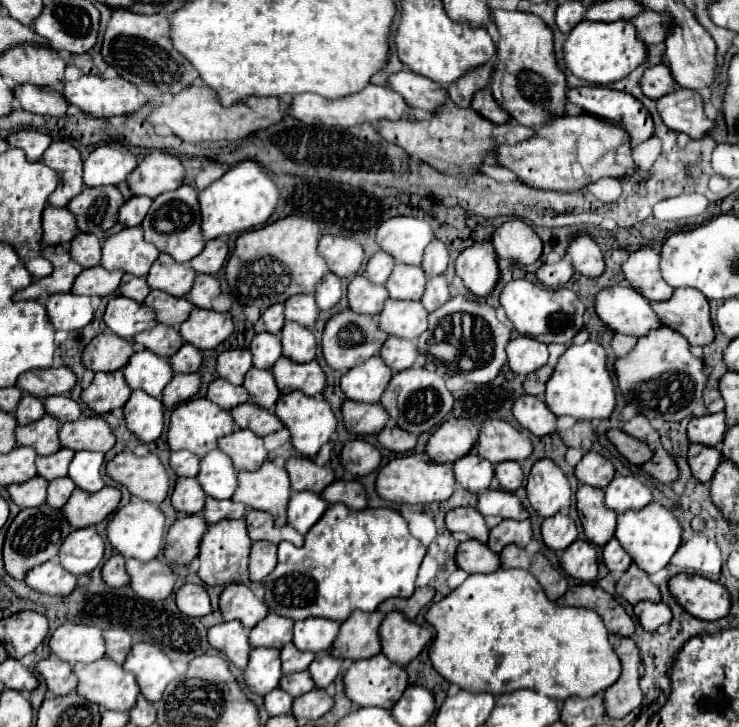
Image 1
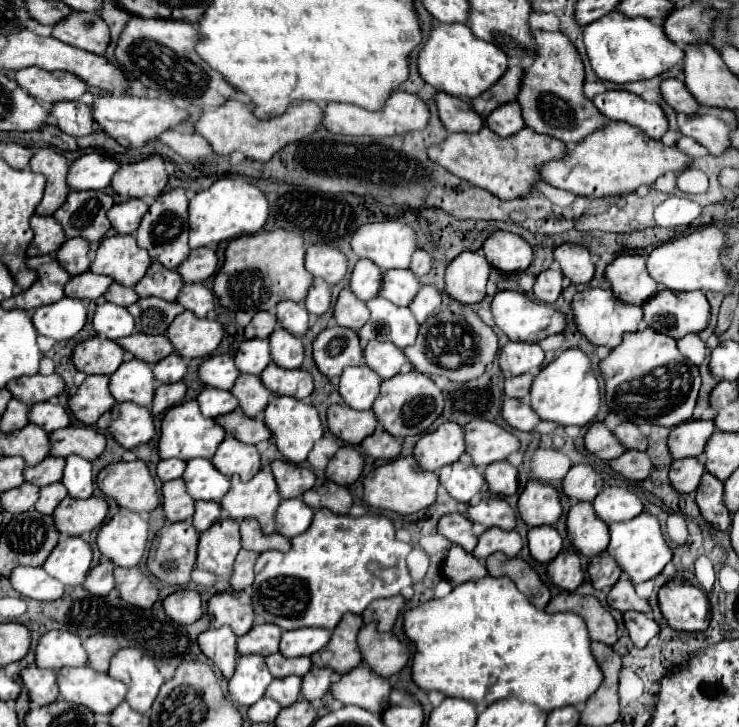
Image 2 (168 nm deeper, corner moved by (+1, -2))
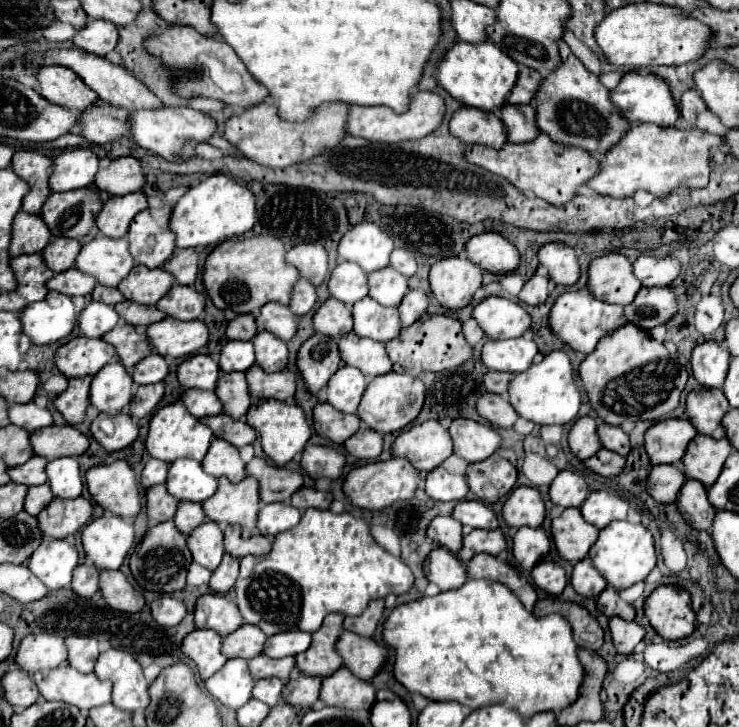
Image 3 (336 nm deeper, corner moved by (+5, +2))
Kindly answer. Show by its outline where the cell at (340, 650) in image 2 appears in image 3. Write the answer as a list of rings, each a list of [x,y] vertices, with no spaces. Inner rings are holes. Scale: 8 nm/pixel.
[[[331,613],[325,617],[321,629],[313,633],[313,643],[309,651],[303,651],[295,657],[301,673],[329,677],[343,665],[343,659],[335,649],[335,643],[343,633],[343,619],[343,613]]]

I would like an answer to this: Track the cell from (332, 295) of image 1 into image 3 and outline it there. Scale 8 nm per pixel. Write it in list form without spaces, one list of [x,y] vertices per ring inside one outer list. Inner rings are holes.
[[[305,277],[299,279],[297,287],[293,289],[291,303],[289,303],[289,307],[293,307],[293,313],[299,315],[299,317],[309,313],[313,309],[315,301],[317,301],[317,289],[315,289],[315,285],[309,279],[305,279]]]

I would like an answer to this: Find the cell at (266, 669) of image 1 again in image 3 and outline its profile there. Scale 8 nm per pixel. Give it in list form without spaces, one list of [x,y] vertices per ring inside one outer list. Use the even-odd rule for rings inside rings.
[[[229,659],[211,679],[205,681],[209,695],[231,709],[239,709],[251,699],[251,691],[255,687],[255,677],[249,671],[249,663],[245,659]]]

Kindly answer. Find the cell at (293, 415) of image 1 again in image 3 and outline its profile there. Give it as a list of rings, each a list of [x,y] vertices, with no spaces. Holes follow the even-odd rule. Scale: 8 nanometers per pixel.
[[[277,399],[257,401],[247,411],[247,421],[249,421],[249,425],[253,425],[259,431],[265,455],[279,467],[287,465],[299,451],[303,451],[303,445],[311,437],[311,427],[307,423],[307,417],[305,417],[303,409],[295,403],[285,403],[285,401],[277,401]]]

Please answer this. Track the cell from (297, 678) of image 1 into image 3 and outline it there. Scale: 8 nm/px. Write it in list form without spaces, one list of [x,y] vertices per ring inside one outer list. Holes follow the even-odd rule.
[[[259,679],[257,687],[253,689],[253,697],[267,703],[269,707],[275,707],[283,701],[283,689],[285,689],[285,681],[281,679]]]

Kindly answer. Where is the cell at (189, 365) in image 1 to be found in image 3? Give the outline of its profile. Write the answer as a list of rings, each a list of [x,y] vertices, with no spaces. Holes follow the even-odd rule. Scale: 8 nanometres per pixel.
[[[149,355],[145,357],[135,369],[133,369],[133,379],[137,385],[149,385],[149,383],[159,383],[167,377],[169,365],[167,359],[161,355]]]

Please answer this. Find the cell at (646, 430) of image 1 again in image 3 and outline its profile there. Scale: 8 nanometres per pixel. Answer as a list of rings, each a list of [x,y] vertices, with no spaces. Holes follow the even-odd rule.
[[[601,423],[597,427],[597,435],[603,443],[605,449],[611,449],[623,457],[627,457],[629,453],[629,435],[621,429],[621,427],[615,427],[615,425],[609,425],[609,423]]]

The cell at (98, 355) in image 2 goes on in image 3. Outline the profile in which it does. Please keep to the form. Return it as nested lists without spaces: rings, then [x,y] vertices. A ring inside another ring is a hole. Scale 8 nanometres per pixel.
[[[79,335],[55,353],[55,363],[65,377],[95,375],[103,365],[115,361],[115,347],[103,339]]]

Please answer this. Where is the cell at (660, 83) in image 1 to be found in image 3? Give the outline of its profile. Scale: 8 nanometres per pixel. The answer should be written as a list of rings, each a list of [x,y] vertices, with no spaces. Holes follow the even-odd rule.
[[[689,89],[681,95],[681,117],[687,123],[693,123],[701,111],[705,111],[705,103],[701,101],[701,95],[697,95],[697,89]]]

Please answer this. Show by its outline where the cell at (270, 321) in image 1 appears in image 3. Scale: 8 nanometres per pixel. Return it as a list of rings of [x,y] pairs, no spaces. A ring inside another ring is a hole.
[[[253,313],[237,315],[229,325],[227,325],[227,335],[229,339],[239,339],[239,341],[251,341],[257,335],[257,323]]]

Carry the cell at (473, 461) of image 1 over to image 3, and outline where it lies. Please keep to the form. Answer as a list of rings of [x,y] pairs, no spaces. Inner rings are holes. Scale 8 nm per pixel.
[[[443,465],[429,471],[425,491],[435,501],[461,501],[469,493],[465,473],[449,473]]]

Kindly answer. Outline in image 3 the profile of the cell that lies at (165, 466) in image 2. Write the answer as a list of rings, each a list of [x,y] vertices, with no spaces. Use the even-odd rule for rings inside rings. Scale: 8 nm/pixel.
[[[149,459],[143,473],[141,473],[141,483],[145,487],[157,485],[157,483],[165,483],[167,481],[167,473],[169,473],[169,463],[159,461],[159,459]]]

